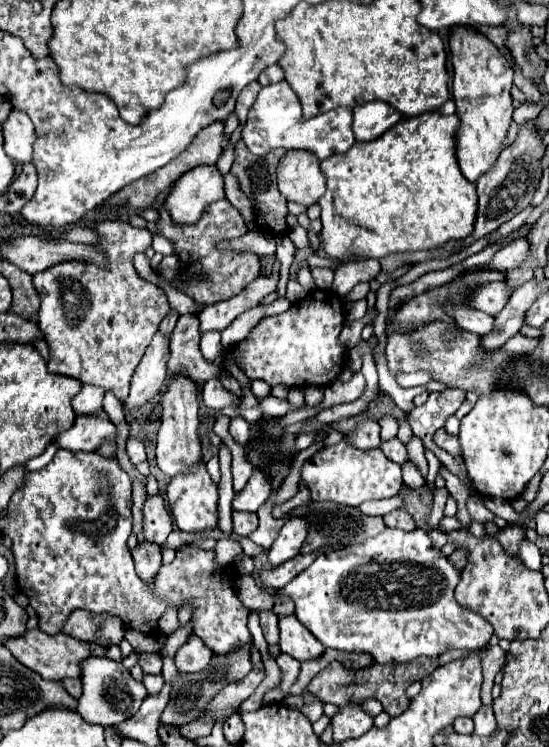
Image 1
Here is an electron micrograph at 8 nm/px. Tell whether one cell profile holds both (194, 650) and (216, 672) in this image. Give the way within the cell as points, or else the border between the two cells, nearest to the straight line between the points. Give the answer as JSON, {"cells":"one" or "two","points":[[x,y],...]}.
{"cells":"two","points":[[173,659],[180,672],[194,673],[205,670],[211,664],[211,661],[213,661],[215,655]]}

